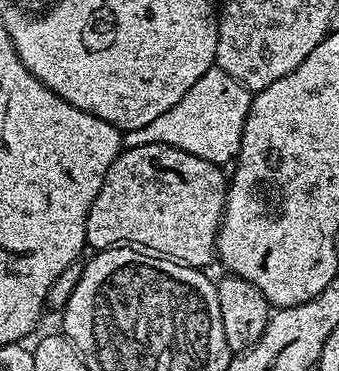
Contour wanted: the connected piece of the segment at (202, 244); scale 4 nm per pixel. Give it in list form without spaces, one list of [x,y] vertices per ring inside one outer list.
[[[153,143],[152,145],[140,145],[139,147],[127,147],[123,150],[121,155],[116,157],[116,161],[112,161],[112,165],[108,169],[108,173],[104,177],[104,185],[100,185],[100,193],[96,193],[96,201],[92,201],[92,209],[88,213],[88,221],[86,222],[86,242],[94,249],[105,249],[107,247],[117,247],[119,245],[133,245],[138,249],[149,249],[151,252],[157,253],[168,259],[177,259],[179,263],[185,263],[187,267],[192,267],[195,269],[206,269],[209,268],[209,263],[212,264],[216,259],[216,248],[218,245],[218,227],[222,223],[222,214],[226,208],[226,188],[228,186],[228,175],[219,164],[213,163],[212,161],[204,161],[204,157],[192,157],[192,153],[184,153],[184,149],[176,149],[175,147],[169,147],[163,143]]]

